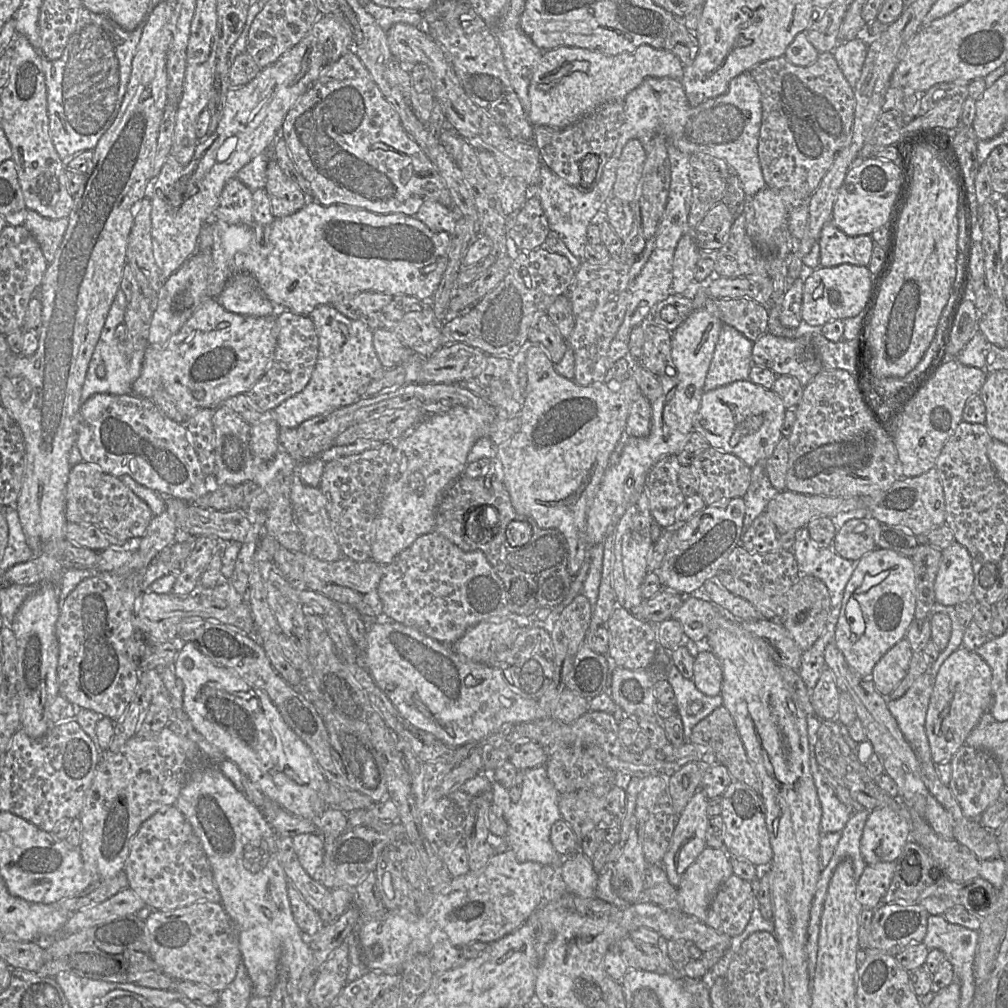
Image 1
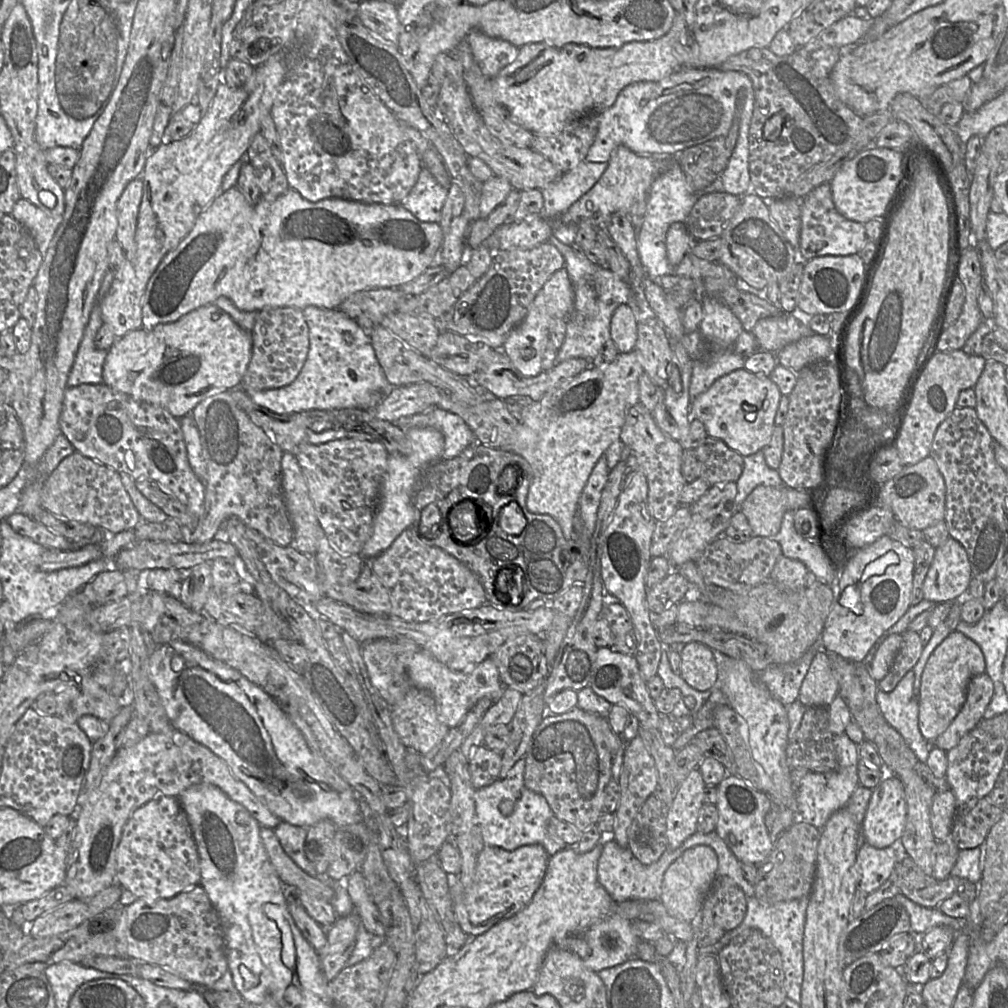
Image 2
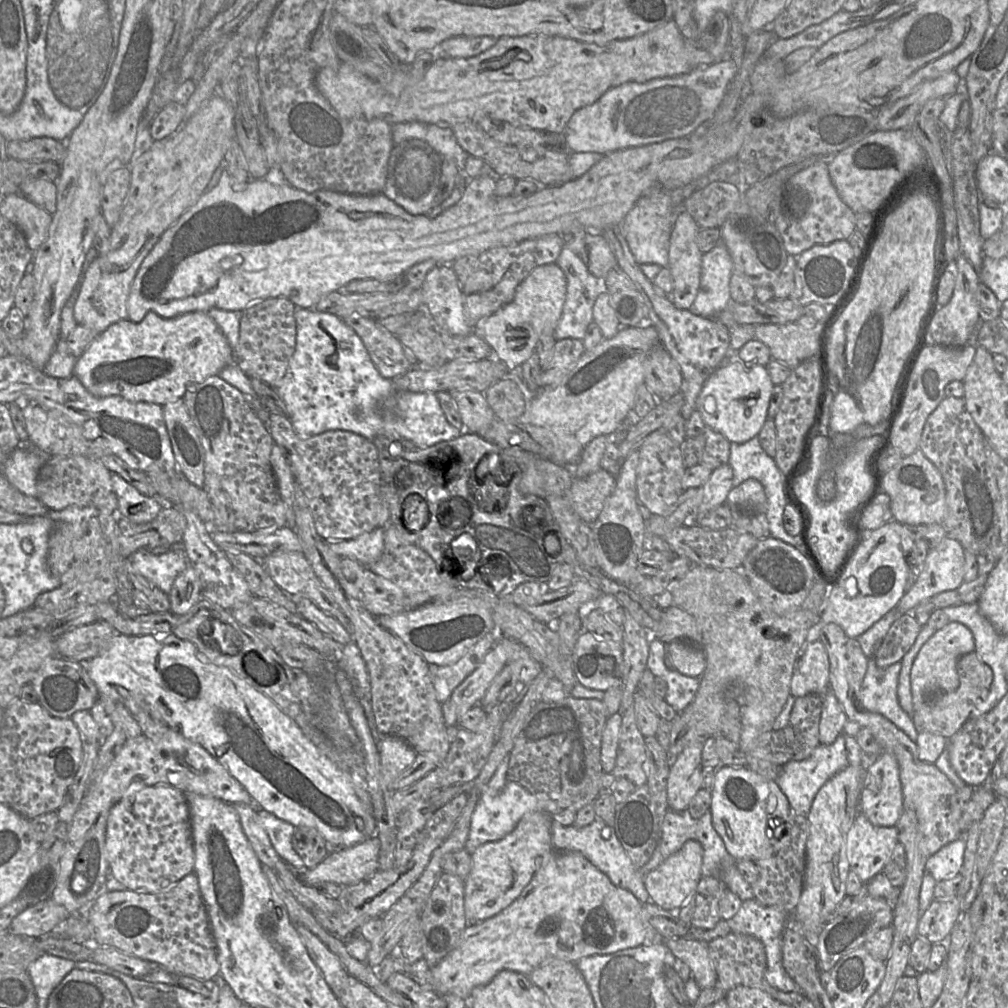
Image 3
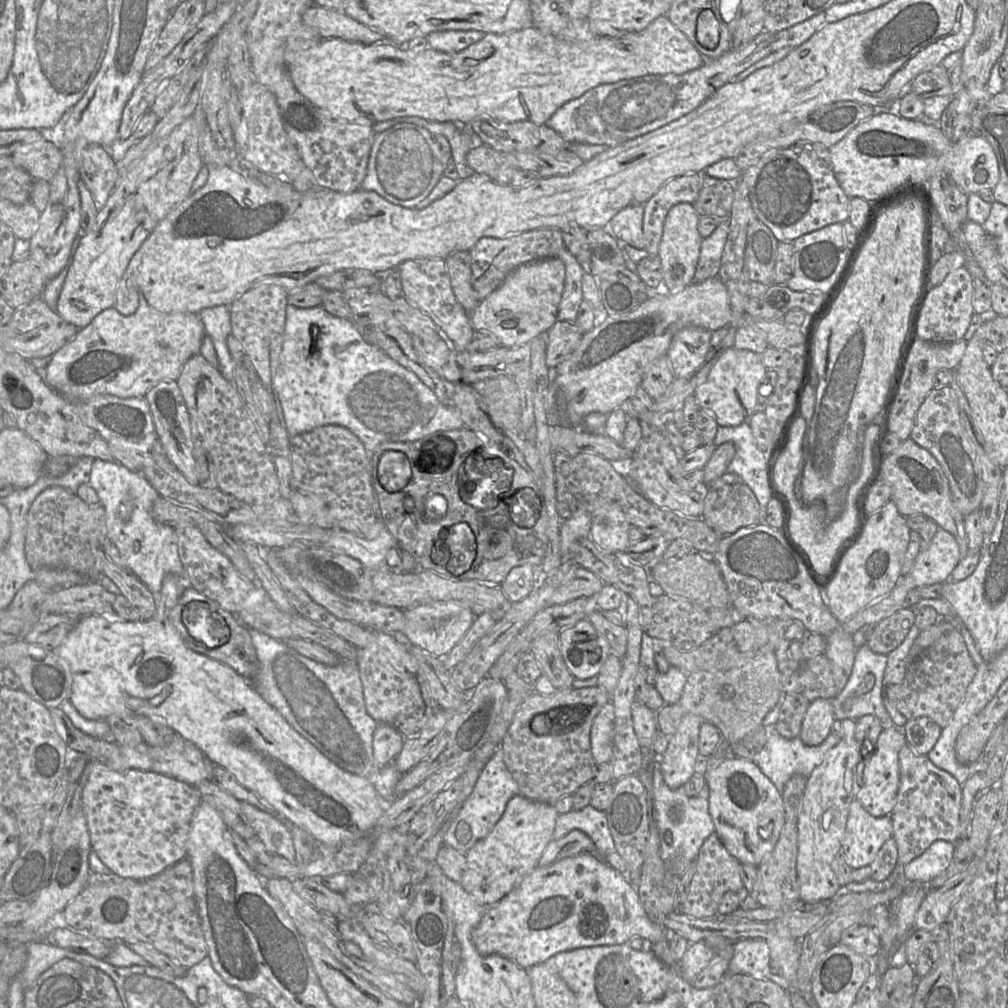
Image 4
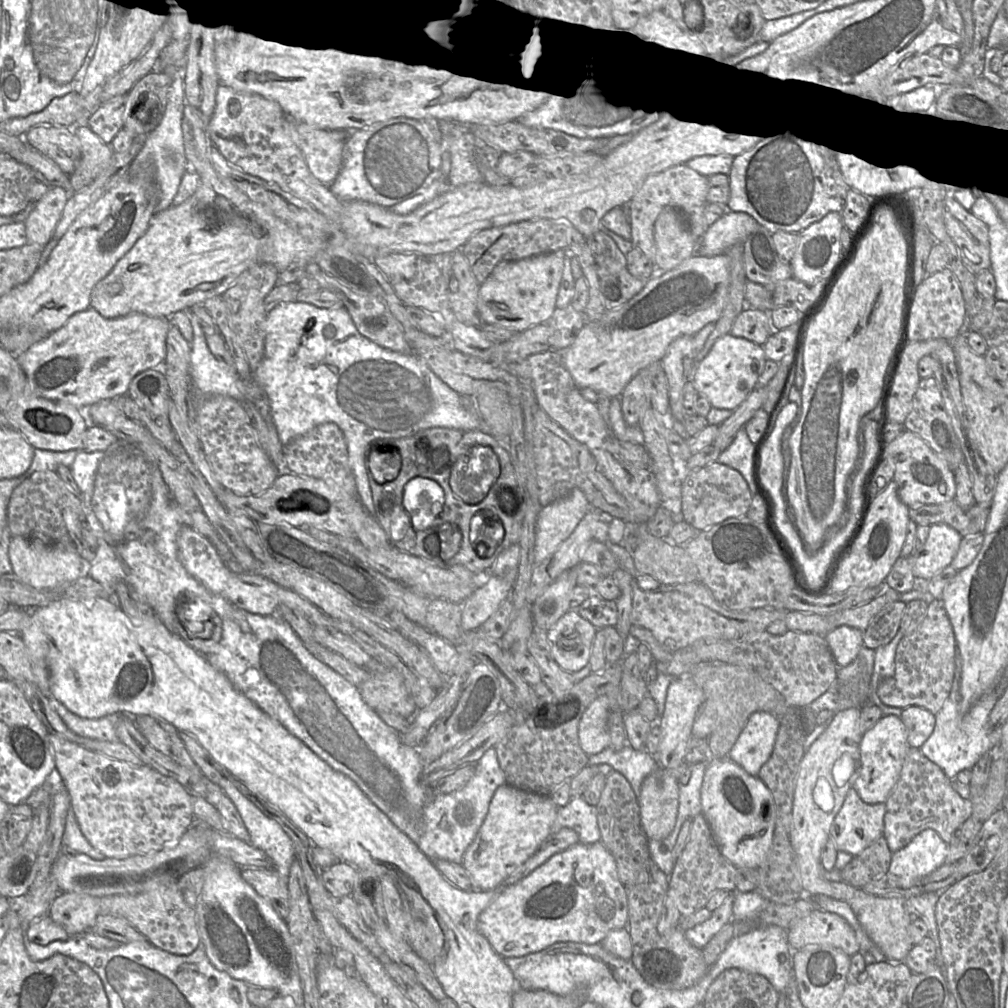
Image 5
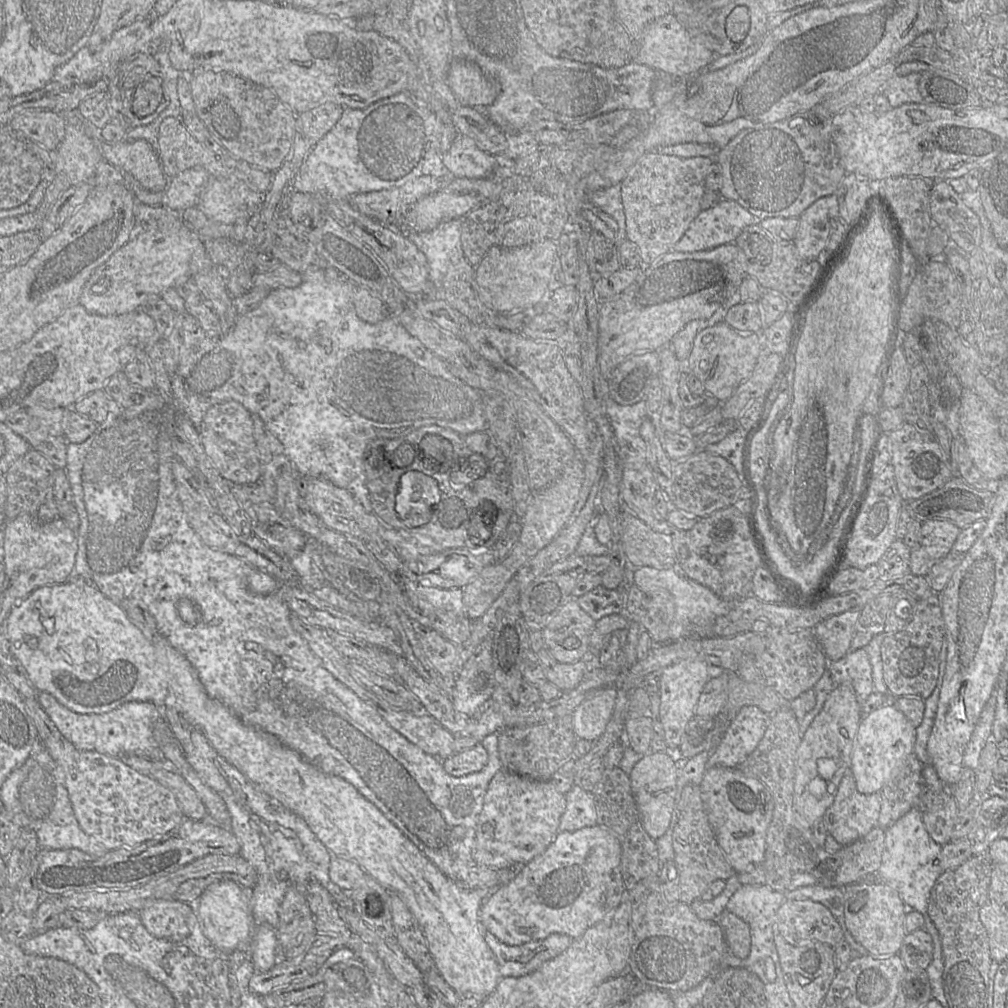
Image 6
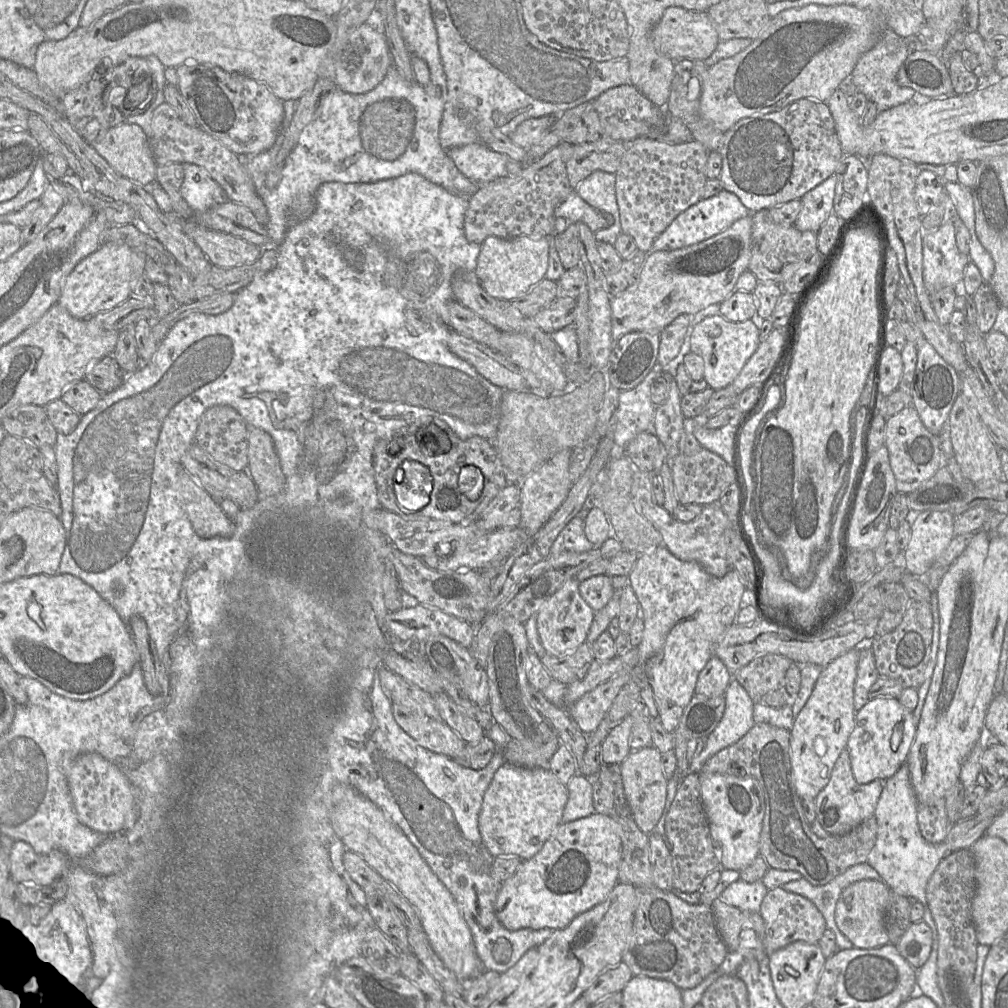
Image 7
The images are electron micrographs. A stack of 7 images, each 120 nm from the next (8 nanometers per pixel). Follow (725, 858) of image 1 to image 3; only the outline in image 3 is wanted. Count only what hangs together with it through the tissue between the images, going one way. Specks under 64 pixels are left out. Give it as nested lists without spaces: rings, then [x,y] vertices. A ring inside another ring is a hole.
[[[688,840],[684,845],[656,869],[644,874],[645,887],[650,900],[661,908],[677,912],[696,891],[701,879],[703,864],[703,847],[696,840]]]

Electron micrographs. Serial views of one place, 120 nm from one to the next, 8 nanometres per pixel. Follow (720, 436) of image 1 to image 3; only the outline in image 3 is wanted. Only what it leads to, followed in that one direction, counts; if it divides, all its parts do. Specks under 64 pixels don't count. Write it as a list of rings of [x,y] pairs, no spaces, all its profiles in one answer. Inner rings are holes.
[[[735,357],[728,360],[727,363],[723,363],[707,377],[697,397],[696,409],[700,412],[707,426],[723,434],[731,443],[745,443],[754,437],[758,437],[767,420],[774,386],[765,366],[744,363]]]

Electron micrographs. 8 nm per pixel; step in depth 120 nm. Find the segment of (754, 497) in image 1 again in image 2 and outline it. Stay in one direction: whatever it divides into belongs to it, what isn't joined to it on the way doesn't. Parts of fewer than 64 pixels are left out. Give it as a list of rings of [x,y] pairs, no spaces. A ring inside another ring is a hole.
[[[763,450],[744,457],[744,468],[737,481],[737,503],[741,503],[759,485],[779,487],[785,485],[778,470],[768,466]]]

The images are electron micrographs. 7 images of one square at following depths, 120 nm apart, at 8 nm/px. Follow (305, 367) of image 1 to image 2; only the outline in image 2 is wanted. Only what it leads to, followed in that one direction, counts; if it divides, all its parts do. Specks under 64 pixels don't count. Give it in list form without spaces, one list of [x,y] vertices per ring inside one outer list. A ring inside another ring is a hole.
[[[272,307],[258,311],[251,336],[252,355],[241,383],[242,389],[266,390],[291,384],[303,368],[309,352],[309,328],[302,310]]]

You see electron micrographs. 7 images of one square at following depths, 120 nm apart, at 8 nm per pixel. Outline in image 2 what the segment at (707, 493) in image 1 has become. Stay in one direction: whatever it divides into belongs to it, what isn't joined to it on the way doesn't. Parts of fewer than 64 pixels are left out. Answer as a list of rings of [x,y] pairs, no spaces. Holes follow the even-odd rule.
[[[709,436],[695,449],[701,477],[710,486],[722,482],[737,482],[744,468],[744,457],[721,439]]]

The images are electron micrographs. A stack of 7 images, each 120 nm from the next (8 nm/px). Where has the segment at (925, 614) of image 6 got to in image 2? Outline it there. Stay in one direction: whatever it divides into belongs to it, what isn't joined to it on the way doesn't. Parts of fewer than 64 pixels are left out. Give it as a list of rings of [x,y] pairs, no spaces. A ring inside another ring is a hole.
[[[985,672],[974,676],[968,683],[964,705],[933,745],[948,752],[974,729],[983,719],[984,713],[994,695],[994,683]]]

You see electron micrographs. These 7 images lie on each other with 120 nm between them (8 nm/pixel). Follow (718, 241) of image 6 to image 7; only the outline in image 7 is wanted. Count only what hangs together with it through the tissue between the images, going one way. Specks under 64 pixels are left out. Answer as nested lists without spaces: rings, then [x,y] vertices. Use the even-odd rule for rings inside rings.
[[[722,189],[717,195],[701,199],[679,214],[654,241],[652,251],[671,251],[691,246],[709,239],[729,228],[735,221],[751,215],[740,199],[732,192]]]

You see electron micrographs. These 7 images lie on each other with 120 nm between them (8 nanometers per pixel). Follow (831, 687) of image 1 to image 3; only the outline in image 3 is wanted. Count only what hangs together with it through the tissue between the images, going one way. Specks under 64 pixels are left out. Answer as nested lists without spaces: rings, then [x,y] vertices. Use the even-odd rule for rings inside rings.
[[[821,640],[807,642],[795,664],[791,696],[824,695],[830,688],[829,672],[829,657]]]

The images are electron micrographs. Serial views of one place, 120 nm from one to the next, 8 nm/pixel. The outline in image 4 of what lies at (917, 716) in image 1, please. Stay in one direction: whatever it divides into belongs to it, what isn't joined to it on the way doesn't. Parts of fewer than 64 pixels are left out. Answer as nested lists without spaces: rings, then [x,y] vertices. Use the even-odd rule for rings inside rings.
[[[867,643],[859,646],[856,652],[851,675],[843,690],[831,699],[836,719],[859,717],[870,714],[878,717],[885,725],[891,725],[892,720],[884,706],[884,672],[887,665],[887,655],[873,652]]]

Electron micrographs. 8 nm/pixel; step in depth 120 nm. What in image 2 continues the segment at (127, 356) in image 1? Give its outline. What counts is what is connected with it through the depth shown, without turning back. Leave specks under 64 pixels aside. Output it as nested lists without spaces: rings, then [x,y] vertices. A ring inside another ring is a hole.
[[[94,306],[68,376],[68,386],[103,384],[102,372],[107,350],[98,349],[95,345],[96,334],[102,325],[100,310]]]

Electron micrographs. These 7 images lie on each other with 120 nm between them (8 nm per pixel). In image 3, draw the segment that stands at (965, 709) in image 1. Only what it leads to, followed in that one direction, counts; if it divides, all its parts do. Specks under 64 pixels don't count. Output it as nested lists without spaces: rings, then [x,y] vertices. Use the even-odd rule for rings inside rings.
[[[950,622],[938,629],[919,650],[910,672],[913,708],[919,709],[922,704],[939,693],[952,692],[959,687],[957,662],[965,654],[975,651],[975,640],[972,632],[959,622]]]

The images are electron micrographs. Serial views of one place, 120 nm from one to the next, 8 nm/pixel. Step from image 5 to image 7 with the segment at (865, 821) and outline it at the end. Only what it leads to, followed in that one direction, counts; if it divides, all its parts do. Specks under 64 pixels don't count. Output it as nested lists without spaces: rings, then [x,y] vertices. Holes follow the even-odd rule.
[[[845,748],[833,767],[828,784],[814,800],[817,818],[823,829],[830,835],[843,835],[874,816],[884,782],[877,779],[867,784],[857,783],[852,772],[849,751]]]

